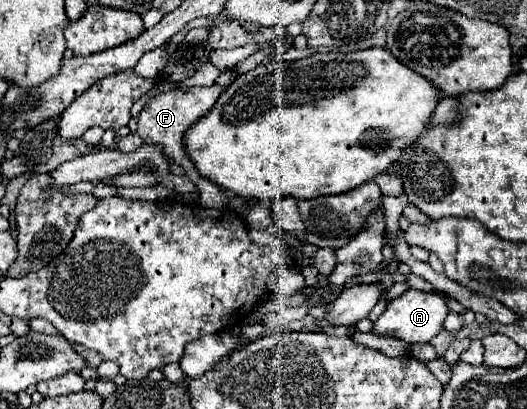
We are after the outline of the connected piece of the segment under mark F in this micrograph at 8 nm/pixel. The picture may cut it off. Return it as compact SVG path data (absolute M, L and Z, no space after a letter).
M210 85L210 87L190 87L190 89L172 89L172 91L164 91L152 99L146 101L146 105L142 107L140 115L138 115L138 135L142 137L144 143L158 143L164 147L166 153L172 155L172 161L182 165L186 169L188 179L198 187L200 193L200 205L206 207L226 207L226 197L222 193L222 189L214 183L210 183L206 177L198 177L198 171L192 163L192 159L186 153L186 145L184 145L184 135L186 131L198 123L216 103L216 99L220 97L224 89L220 85Z

